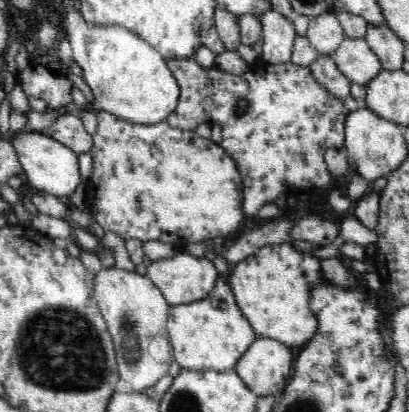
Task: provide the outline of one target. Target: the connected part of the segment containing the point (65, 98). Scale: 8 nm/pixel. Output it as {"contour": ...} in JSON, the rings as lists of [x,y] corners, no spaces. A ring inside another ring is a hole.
{"contour":[[[29,65],[25,70],[18,72],[17,76],[18,83],[22,85],[22,89],[24,89],[26,97],[30,98],[30,96],[32,96],[34,98],[44,100],[48,104],[47,110],[52,111],[62,109],[63,107],[66,107],[67,104],[73,102],[72,81],[70,81],[66,75],[50,71],[46,65]]]}

